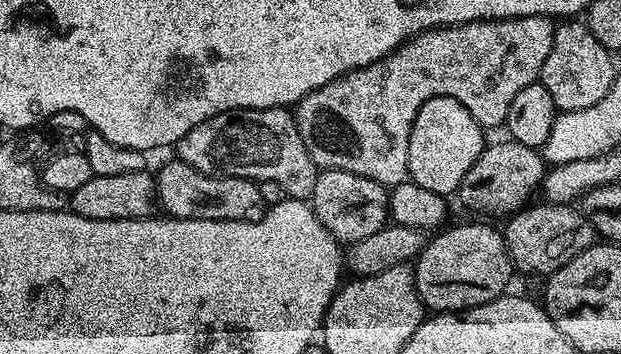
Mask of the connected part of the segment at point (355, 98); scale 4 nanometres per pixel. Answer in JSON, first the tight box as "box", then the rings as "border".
{"box":[295,16,554,186],"border":[[[524,16],[523,18],[507,18],[506,20],[476,20],[466,24],[456,24],[450,28],[432,28],[426,32],[421,32],[418,36],[411,37],[405,44],[401,44],[395,51],[387,53],[379,62],[371,62],[371,66],[363,66],[362,68],[355,69],[354,72],[343,74],[339,78],[327,82],[327,86],[323,86],[319,90],[315,90],[303,97],[295,106],[295,119],[299,134],[311,154],[311,158],[322,169],[347,170],[351,174],[359,174],[363,178],[371,178],[375,182],[386,186],[406,183],[409,180],[409,139],[411,138],[411,126],[415,122],[415,114],[419,114],[423,102],[427,102],[436,96],[455,98],[469,111],[471,118],[475,118],[475,122],[481,124],[482,129],[490,130],[489,128],[497,127],[500,129],[511,110],[513,99],[525,87],[538,83],[541,71],[543,70],[543,62],[547,62],[547,54],[551,54],[554,27],[554,21],[550,17]]]}

